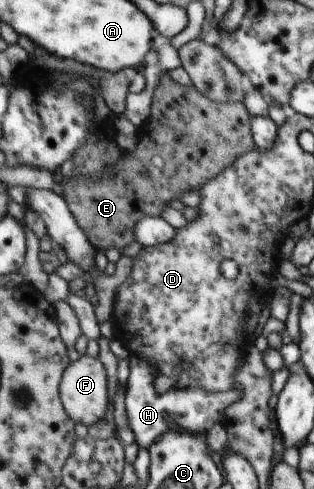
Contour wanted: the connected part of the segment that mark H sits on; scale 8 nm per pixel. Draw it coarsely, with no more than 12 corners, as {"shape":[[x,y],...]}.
{"shape":[[128,357],[125,413],[148,449],[176,422],[206,432],[241,392],[154,391],[155,365]]}

